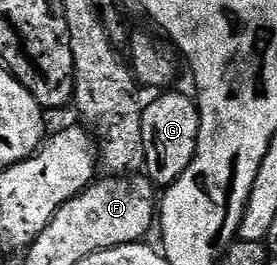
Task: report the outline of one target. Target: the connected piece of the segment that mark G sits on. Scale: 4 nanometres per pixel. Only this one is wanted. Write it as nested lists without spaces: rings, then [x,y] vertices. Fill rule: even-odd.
[[[162,93],[159,99],[154,99],[149,104],[148,102],[143,106],[142,109],[142,132],[144,133],[144,153],[146,154],[146,166],[144,168],[145,174],[148,176],[151,183],[154,184],[155,188],[165,189],[167,187],[171,187],[174,182],[180,177],[182,173],[186,169],[188,169],[188,165],[194,160],[194,154],[196,153],[196,149],[198,148],[198,130],[200,129],[200,125],[202,122],[200,121],[200,117],[198,116],[198,104],[195,102],[193,98],[190,99],[186,95],[166,95],[170,93]]]

